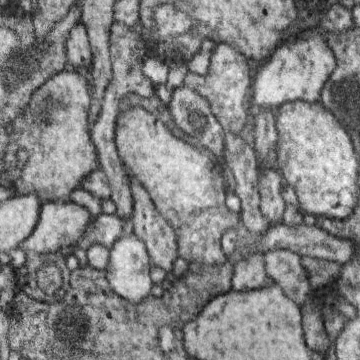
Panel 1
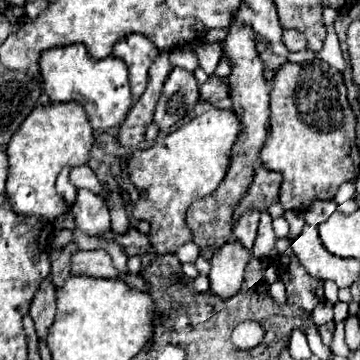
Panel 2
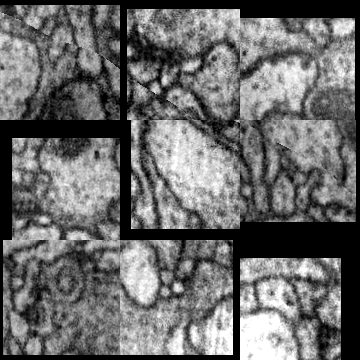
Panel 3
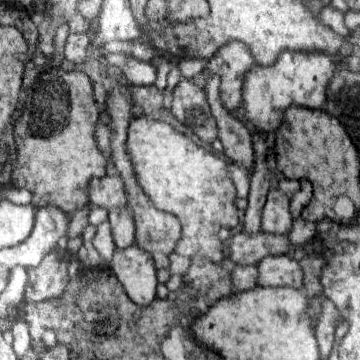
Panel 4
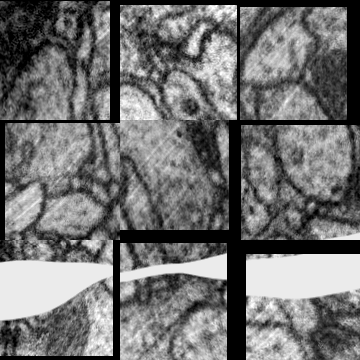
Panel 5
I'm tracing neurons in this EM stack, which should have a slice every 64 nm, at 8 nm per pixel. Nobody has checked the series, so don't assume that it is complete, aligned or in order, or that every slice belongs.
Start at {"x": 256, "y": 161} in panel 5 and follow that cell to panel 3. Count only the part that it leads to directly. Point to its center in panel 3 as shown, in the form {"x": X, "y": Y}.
{"x": 283, "y": 196}

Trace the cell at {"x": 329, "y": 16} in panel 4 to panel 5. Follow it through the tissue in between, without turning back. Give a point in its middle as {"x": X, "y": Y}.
{"x": 282, "y": 47}

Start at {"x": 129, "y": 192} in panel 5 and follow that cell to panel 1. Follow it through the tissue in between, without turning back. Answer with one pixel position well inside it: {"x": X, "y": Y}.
{"x": 160, "y": 238}

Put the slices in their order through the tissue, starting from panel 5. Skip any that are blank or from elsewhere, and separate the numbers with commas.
5, 1, 3, 4, 2

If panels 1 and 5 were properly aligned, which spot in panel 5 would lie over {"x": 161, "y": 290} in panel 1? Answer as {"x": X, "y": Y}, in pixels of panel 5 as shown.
{"x": 149, "y": 297}

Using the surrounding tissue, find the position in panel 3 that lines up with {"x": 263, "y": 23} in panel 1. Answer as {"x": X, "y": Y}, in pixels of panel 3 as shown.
{"x": 244, "y": 33}

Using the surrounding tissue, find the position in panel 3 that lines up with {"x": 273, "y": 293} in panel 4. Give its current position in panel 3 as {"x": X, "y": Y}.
{"x": 267, "y": 317}

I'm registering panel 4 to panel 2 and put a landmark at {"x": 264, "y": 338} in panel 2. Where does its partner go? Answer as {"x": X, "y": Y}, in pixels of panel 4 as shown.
{"x": 85, "y": 329}

